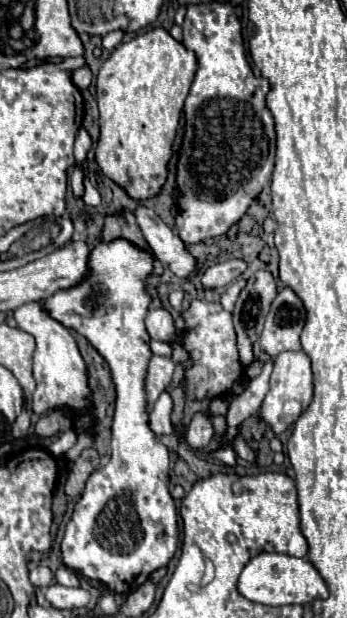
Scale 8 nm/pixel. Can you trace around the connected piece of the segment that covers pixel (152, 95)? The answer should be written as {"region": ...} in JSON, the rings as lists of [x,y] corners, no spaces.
{"region":[[[153,27],[135,39],[115,47],[111,57],[101,65],[97,75],[97,104],[99,110],[99,143],[95,159],[109,179],[119,183],[133,199],[145,201],[161,189],[167,179],[167,161],[171,159],[171,143],[175,139],[183,101],[189,93],[197,71],[197,57],[175,41],[167,29]]]}

